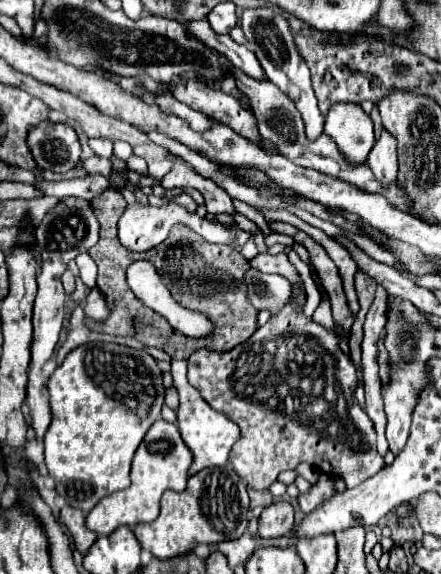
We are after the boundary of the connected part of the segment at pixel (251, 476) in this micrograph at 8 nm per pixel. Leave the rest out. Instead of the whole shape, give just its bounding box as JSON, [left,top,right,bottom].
[188,301,384,489]

